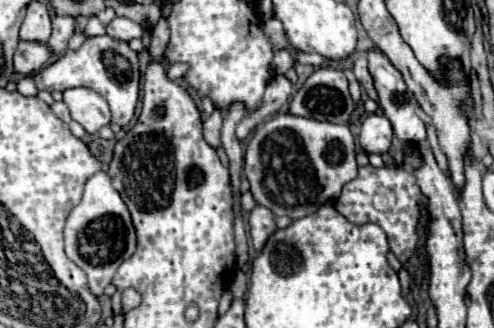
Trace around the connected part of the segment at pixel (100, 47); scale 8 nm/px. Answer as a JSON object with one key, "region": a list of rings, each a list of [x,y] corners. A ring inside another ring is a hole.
{"region":[[[109,35],[89,37],[81,45],[81,49],[65,51],[55,63],[35,73],[35,83],[37,83],[37,89],[49,91],[49,93],[65,91],[69,87],[89,87],[107,99],[113,123],[125,127],[133,119],[137,97],[139,97],[137,53],[125,41],[111,39]]]}

